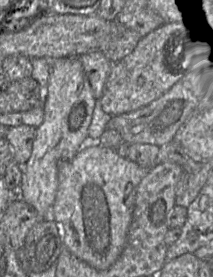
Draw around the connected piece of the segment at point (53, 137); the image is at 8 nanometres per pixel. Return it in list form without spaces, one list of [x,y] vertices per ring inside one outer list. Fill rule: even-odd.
[[[79,57],[52,60],[44,89],[44,119],[36,128],[29,159],[22,165],[17,197],[33,206],[41,219],[50,217],[58,188],[58,162],[72,158],[83,146],[92,120],[95,97]]]

